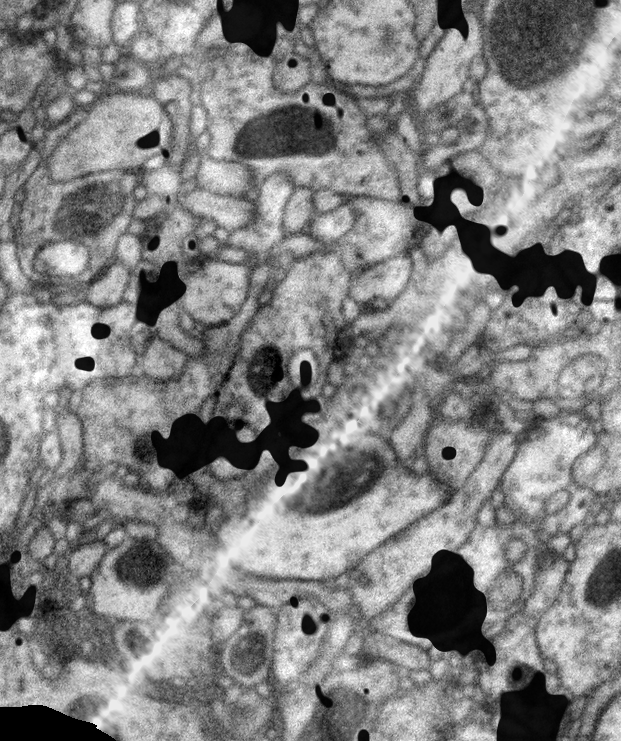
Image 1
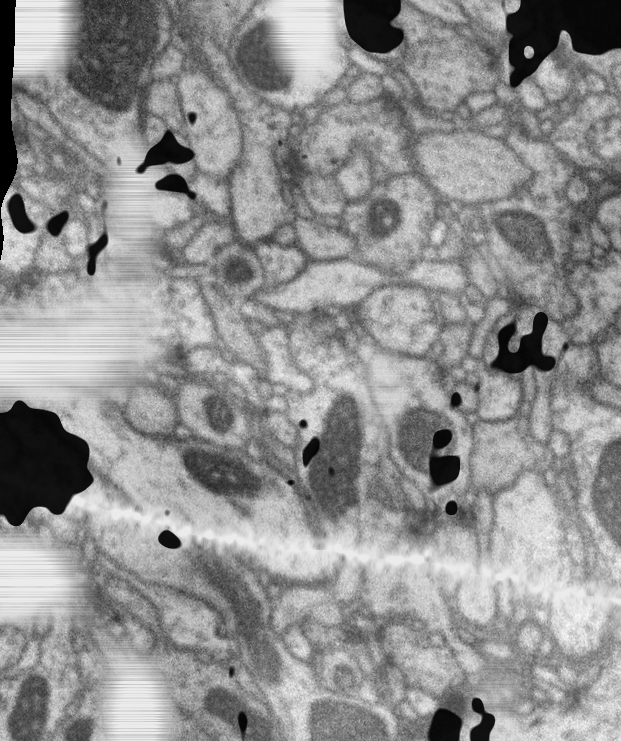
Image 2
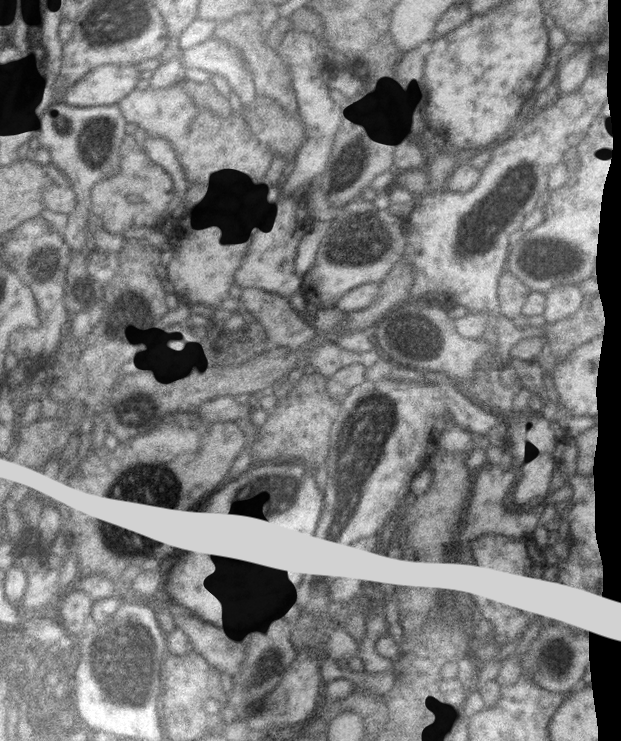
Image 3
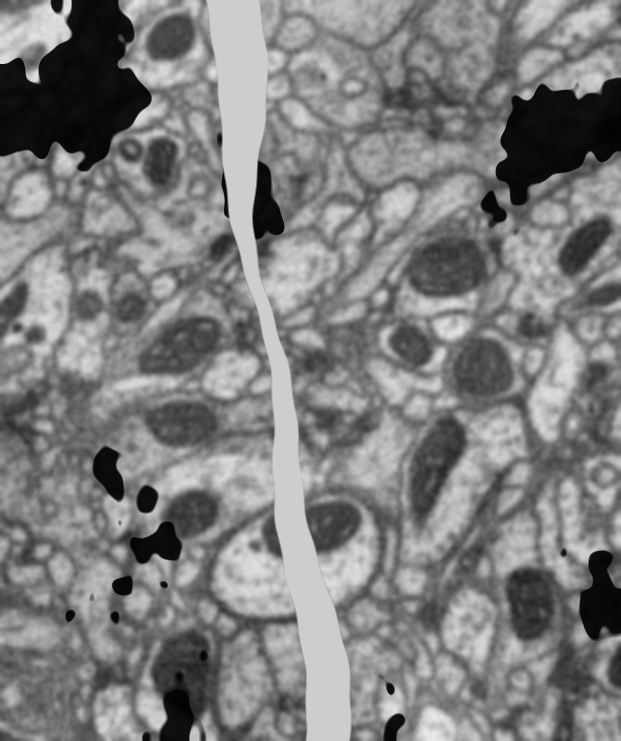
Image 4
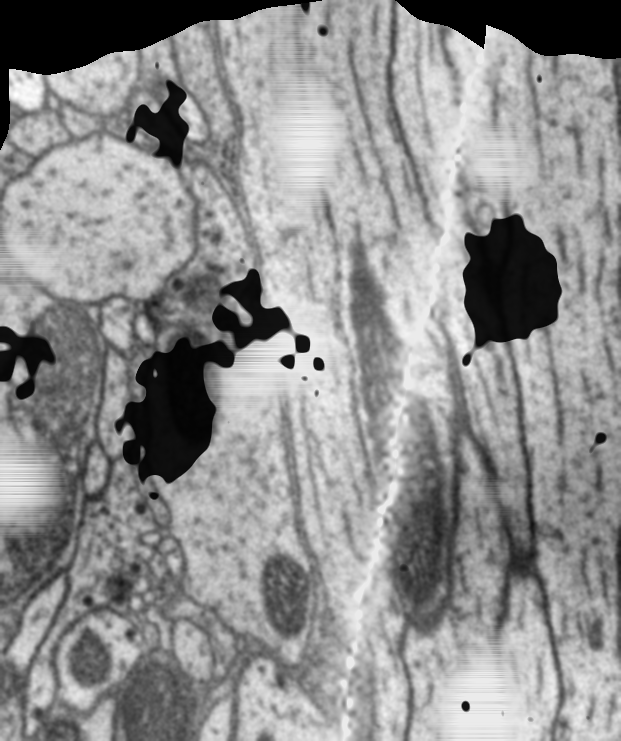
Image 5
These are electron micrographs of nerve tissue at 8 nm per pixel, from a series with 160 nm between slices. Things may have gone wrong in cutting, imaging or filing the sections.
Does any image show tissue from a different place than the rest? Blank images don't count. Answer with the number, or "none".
5

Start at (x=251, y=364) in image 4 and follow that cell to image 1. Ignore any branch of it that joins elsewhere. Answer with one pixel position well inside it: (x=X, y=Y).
(x=213, y=293)

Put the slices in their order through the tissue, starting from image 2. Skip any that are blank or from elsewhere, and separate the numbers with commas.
2, 1, 3, 4

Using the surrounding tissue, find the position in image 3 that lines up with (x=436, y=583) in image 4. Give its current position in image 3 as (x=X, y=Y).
(x=353, y=584)

